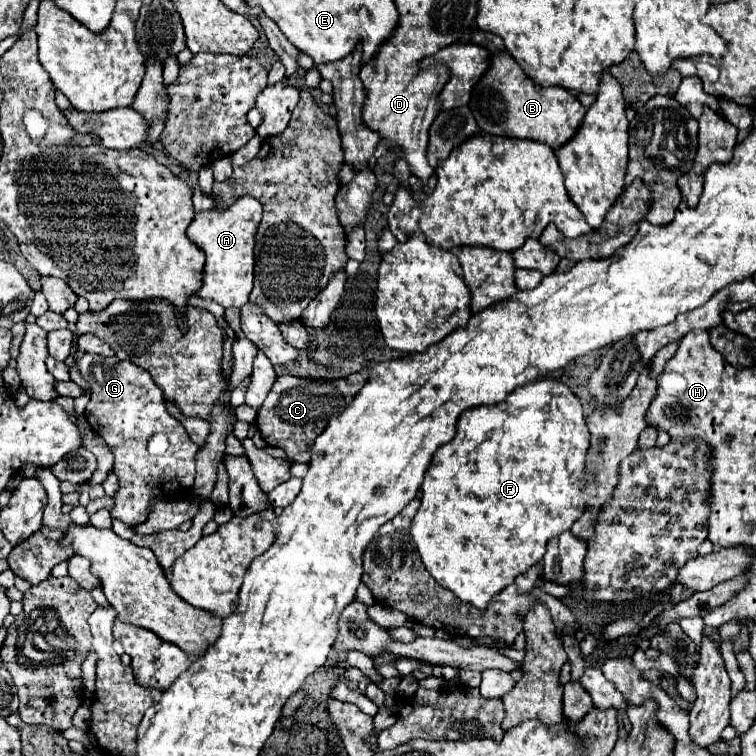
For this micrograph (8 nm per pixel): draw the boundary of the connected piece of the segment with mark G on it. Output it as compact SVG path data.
M84 354L76 360L76 368L92 388L86 420L116 456L114 474L118 476L120 488L110 514L130 528L136 528L146 522L152 496L166 499L192 486L196 444L190 440L182 422L168 414L162 390L144 368L128 360L118 360L116 356L104 358L98 354Z

